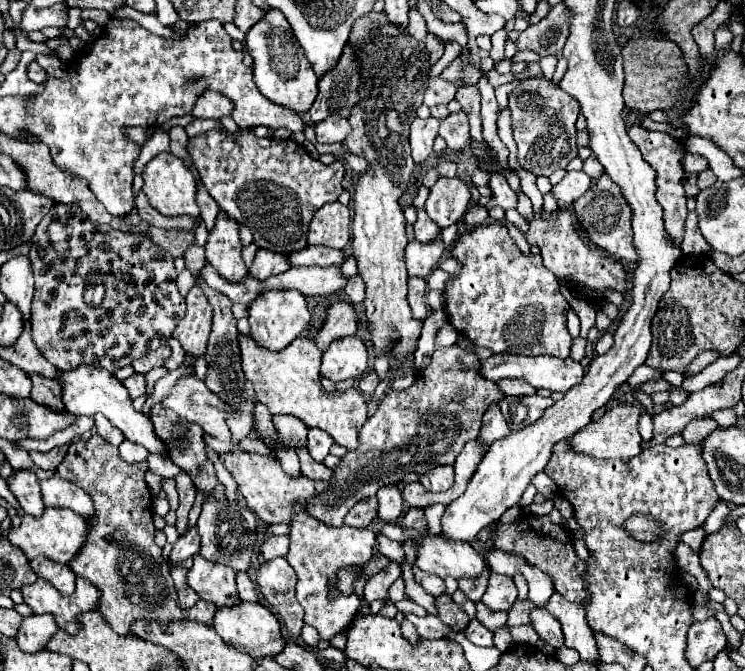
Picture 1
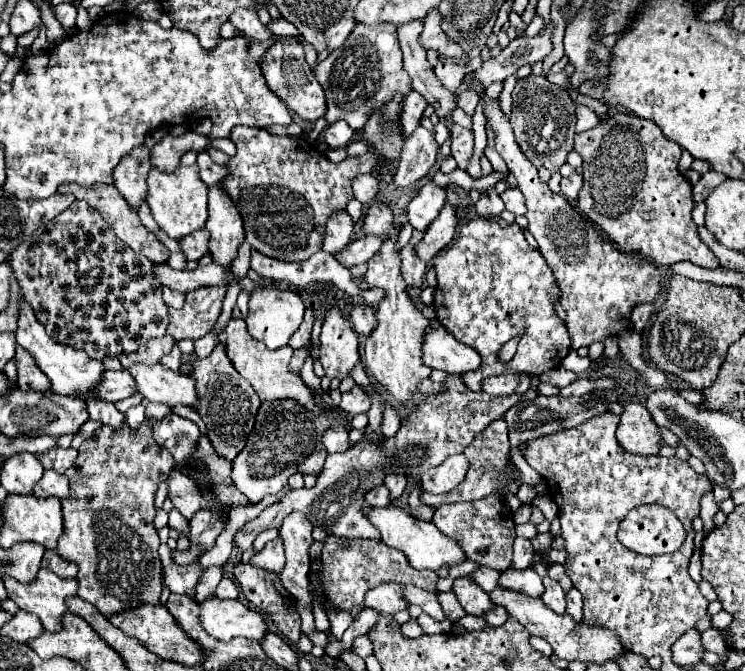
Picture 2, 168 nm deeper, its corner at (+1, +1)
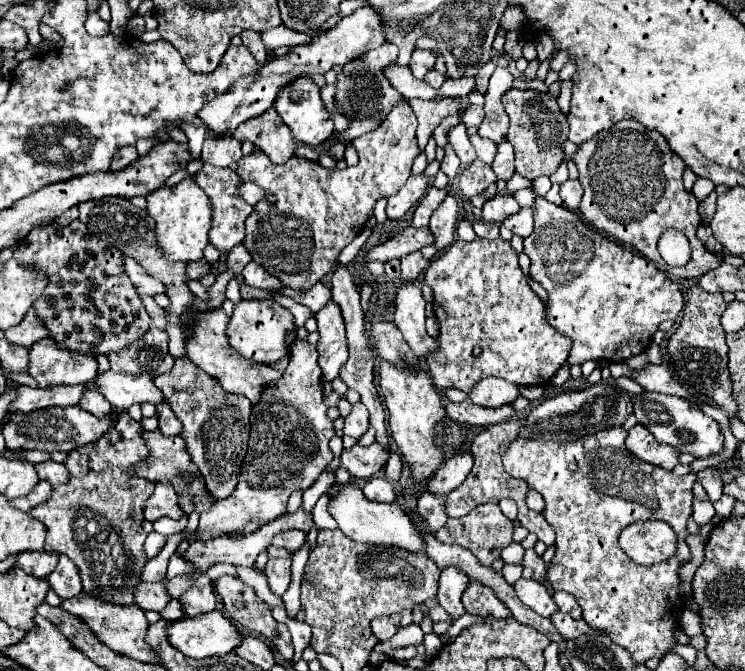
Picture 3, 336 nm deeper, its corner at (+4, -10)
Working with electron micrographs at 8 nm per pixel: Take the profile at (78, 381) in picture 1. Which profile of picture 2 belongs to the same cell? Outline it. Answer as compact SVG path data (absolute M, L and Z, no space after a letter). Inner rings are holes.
M25 299L17 301L17 307L21 309L17 331L15 331L17 343L33 355L37 367L51 379L51 391L57 393L57 395L77 397L77 399L83 399L83 401L89 401L89 399L97 397L95 389L97 389L97 385L101 385L101 377L105 373L103 363L97 361L97 359L91 359L85 351L77 351L69 345L61 345L55 339L51 339L45 333L45 327L35 319L35 313Z

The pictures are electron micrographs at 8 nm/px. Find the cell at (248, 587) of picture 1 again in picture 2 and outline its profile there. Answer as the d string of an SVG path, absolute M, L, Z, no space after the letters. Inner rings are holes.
M223 577L219 581L219 585L217 585L217 597L219 599L237 599L239 597L239 589L237 589L235 581L229 579L229 577Z

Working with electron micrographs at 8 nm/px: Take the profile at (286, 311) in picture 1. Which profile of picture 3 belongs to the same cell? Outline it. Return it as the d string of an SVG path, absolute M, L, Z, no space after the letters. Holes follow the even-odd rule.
M242 300L234 306L234 314L228 322L228 342L230 346L248 360L260 364L272 364L282 356L288 356L286 334L294 328L294 316L288 308L274 300Z

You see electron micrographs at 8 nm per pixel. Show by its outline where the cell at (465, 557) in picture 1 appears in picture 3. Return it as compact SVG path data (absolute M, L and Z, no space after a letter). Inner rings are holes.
M344 486L338 492L332 492L328 502L330 516L338 522L338 528L352 538L354 542L362 544L386 544L386 546L400 546L410 552L424 554L424 544L414 528L414 522L406 516L404 510L400 510L396 504L380 504L366 500L364 492L356 486Z

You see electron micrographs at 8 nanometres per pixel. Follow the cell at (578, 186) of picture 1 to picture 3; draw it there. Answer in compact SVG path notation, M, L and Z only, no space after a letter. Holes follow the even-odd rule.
M566 180L560 186L560 196L564 200L564 206L572 212L578 214L578 206L580 206L580 198L582 198L582 186L578 180Z

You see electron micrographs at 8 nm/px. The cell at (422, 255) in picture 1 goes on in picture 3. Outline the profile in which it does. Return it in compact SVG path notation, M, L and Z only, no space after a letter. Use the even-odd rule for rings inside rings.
M452 194L446 196L446 200L438 206L438 210L430 218L430 230L436 236L436 248L442 250L454 242L454 232L456 232L456 222L458 222L458 204Z

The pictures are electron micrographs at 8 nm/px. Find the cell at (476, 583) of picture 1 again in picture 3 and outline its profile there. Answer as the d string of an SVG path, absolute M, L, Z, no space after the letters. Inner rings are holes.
M504 564L502 568L502 576L508 584L514 584L520 576L522 576L522 566L520 564Z

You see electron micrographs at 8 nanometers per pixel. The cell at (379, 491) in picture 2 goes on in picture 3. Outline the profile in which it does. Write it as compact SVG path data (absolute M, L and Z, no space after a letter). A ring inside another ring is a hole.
M370 478L362 490L364 490L366 498L372 502L394 502L394 498L396 498L394 486L386 478Z

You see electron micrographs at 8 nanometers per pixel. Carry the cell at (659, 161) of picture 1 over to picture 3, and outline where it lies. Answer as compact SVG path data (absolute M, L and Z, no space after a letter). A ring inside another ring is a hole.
M622 120L582 142L572 154L572 160L580 170L578 180L584 188L580 212L598 232L606 232L612 240L634 246L636 252L644 254L662 272L668 272L668 276L674 278L700 278L720 266L718 258L708 252L696 236L696 228L702 220L698 216L696 196L682 184L686 164L668 148L668 142L660 132L648 130L636 120ZM668 228L684 232L692 244L692 260L682 268L672 268L656 256L656 242Z

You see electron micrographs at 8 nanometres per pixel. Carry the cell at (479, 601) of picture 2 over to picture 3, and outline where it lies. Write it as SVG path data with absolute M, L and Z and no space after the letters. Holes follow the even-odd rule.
M444 568L440 572L438 604L452 616L452 620L458 620L464 614L460 598L466 586L468 586L468 576L464 572L458 572L458 568Z

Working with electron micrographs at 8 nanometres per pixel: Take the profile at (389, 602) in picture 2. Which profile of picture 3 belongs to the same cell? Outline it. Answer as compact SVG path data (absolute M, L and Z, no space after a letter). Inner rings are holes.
M404 610L400 614L392 614L392 616L382 616L382 618L374 618L372 620L372 632L378 640L390 640L398 628L408 626L412 622L412 612Z

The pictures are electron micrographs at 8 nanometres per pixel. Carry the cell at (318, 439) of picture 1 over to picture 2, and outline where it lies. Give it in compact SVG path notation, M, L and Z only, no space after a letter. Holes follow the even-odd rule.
M343 425L331 427L325 431L325 437L321 441L327 453L341 453L349 447L349 431Z

